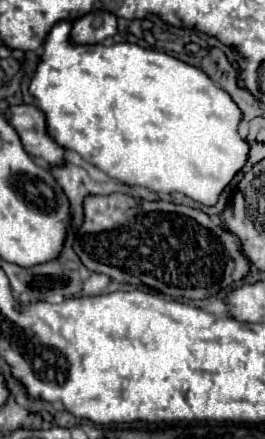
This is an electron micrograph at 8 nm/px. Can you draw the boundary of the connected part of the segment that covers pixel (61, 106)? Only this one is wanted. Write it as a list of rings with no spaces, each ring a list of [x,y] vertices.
[[[61,21],[51,29],[45,41],[43,59],[29,85],[29,93],[35,97],[39,109],[47,117],[49,135],[61,147],[79,153],[75,153],[76,158],[67,163],[85,169],[97,183],[109,185],[111,181],[118,183],[114,180],[117,179],[125,185],[141,185],[157,193],[181,193],[193,201],[199,201],[201,205],[213,207],[221,191],[233,181],[249,159],[249,143],[239,133],[243,113],[229,93],[217,87],[201,69],[165,53],[149,51],[133,43],[115,43],[111,47],[71,45],[67,43],[69,31],[69,21]]]

